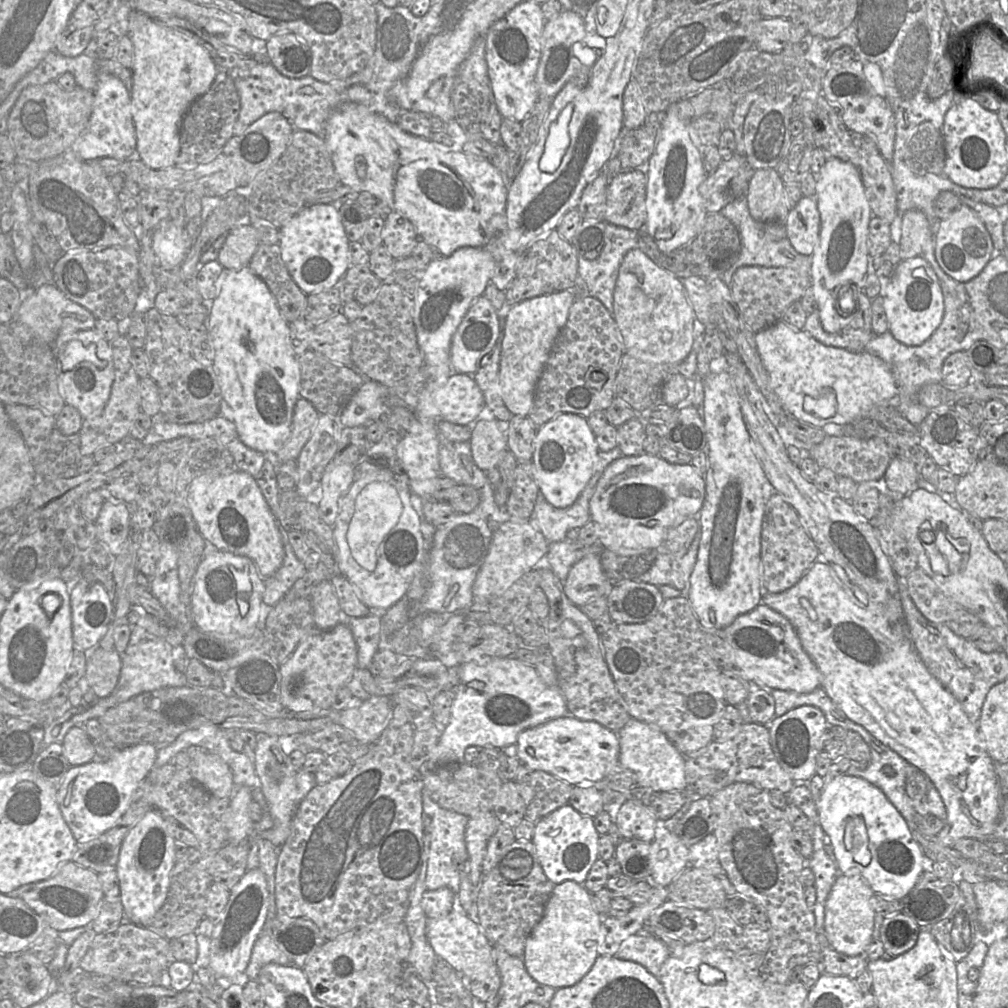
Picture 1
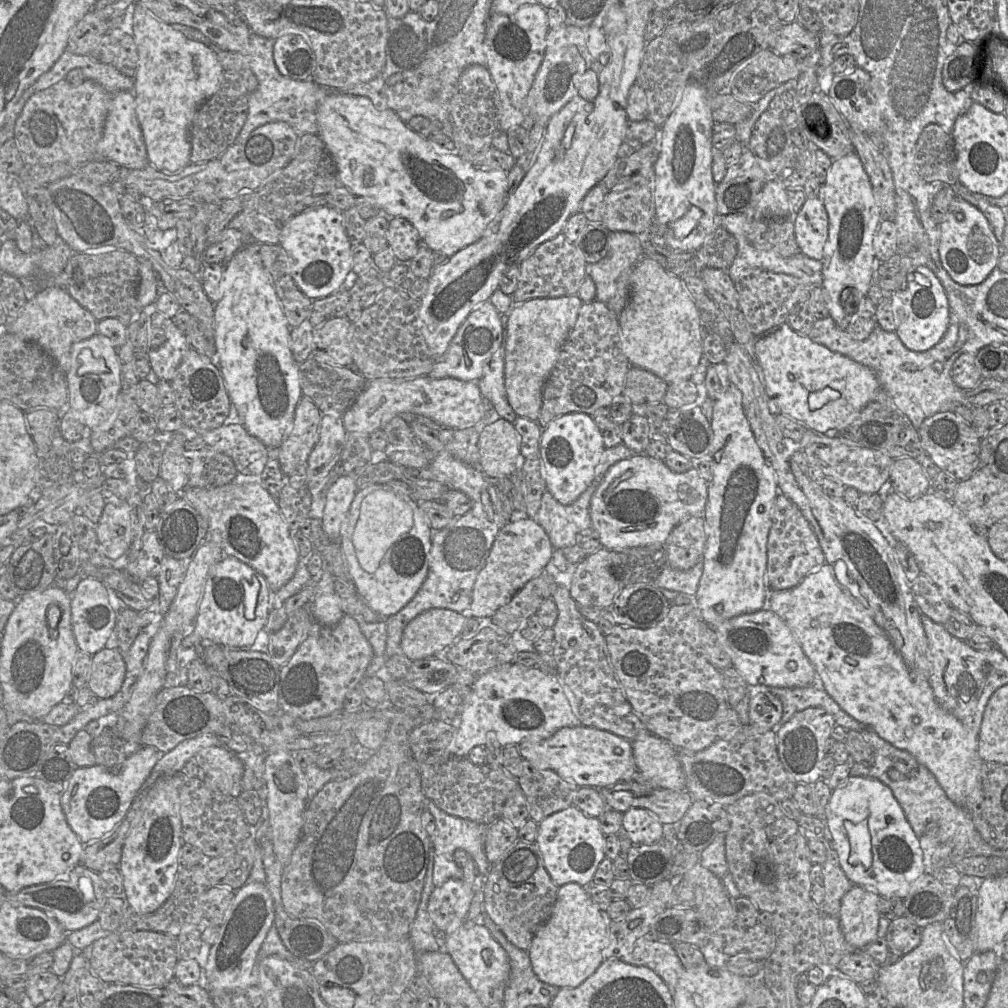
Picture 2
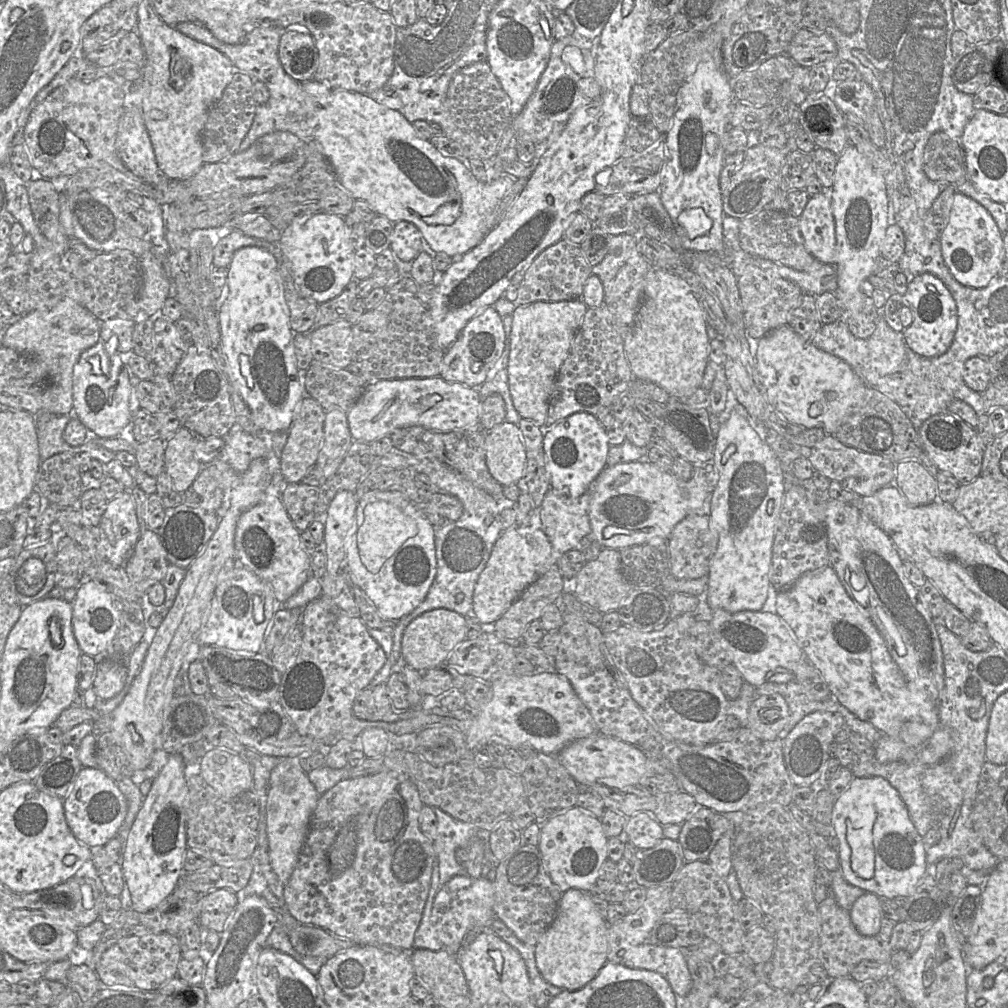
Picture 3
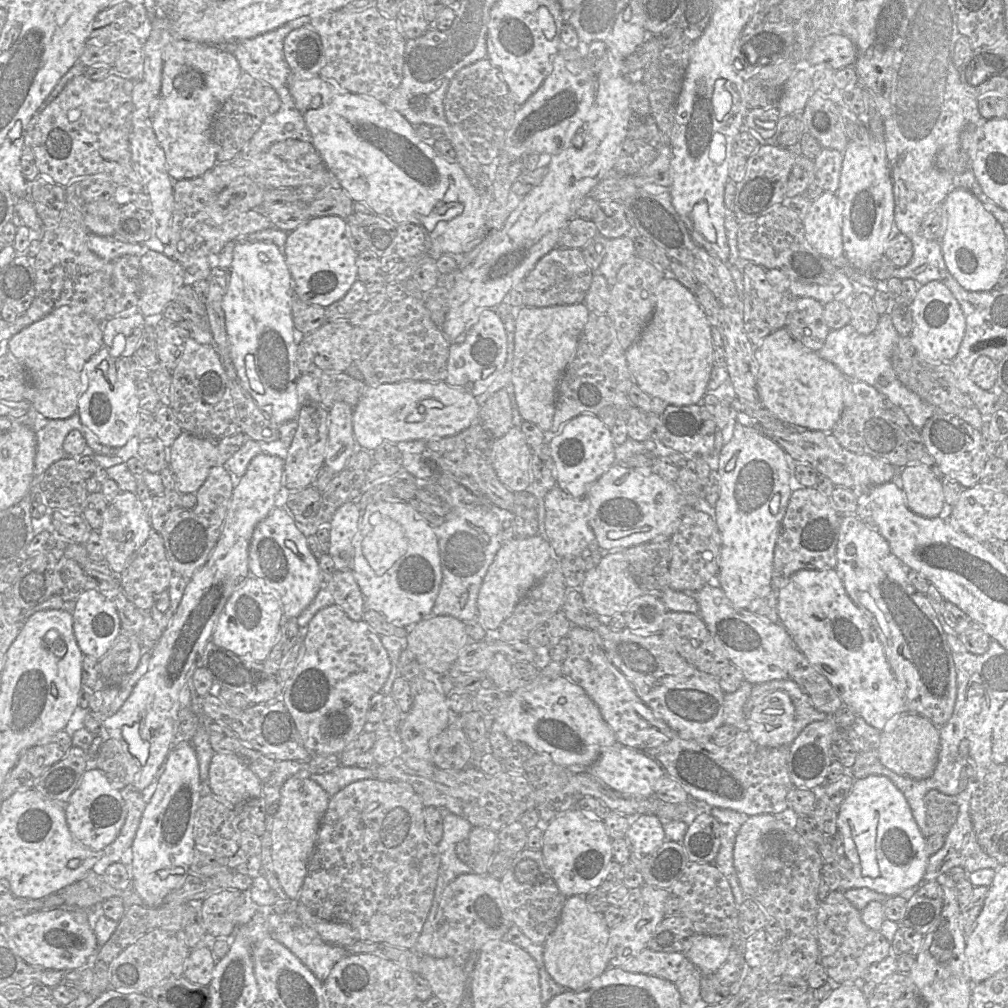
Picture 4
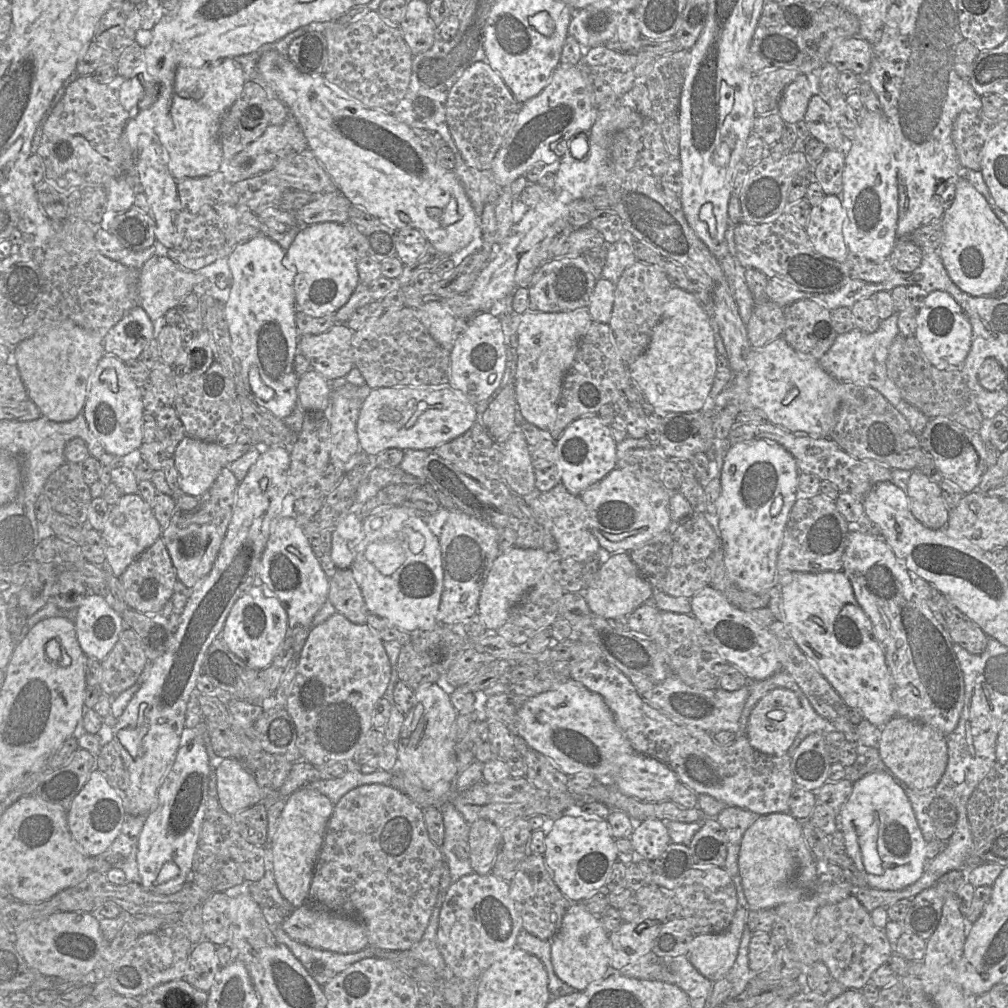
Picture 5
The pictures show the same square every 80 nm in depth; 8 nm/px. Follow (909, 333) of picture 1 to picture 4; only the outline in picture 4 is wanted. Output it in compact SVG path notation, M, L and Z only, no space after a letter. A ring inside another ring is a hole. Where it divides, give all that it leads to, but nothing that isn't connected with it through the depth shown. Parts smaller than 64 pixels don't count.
M940 281L919 287L912 301L913 327L910 340L920 357L928 362L950 363L957 355L966 331L962 308L951 291Z

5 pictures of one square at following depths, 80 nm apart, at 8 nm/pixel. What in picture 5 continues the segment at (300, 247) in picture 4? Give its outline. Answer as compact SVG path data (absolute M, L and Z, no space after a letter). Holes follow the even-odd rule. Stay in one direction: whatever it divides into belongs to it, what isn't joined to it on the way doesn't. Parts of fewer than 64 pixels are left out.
M321 222L303 226L286 250L286 259L295 266L297 309L311 316L335 314L360 283L356 252L345 226L340 223Z

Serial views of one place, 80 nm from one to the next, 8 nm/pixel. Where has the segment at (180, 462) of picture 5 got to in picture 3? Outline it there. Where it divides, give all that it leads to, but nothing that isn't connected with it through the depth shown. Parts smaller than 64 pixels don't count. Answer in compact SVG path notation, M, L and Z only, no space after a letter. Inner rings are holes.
M181 427L167 440L164 470L170 475L174 488L179 493L191 488L202 469L202 464L194 458L199 439Z

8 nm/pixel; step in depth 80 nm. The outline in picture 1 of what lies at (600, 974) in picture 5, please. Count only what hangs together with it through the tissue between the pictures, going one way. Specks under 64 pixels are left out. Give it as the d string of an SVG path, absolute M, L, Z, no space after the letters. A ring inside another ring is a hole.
M567 880L554 886L545 905L544 914L528 936L522 960L528 974L536 982L555 989L570 987L579 982L591 969L601 944L601 925L603 915L599 915L582 884Z

